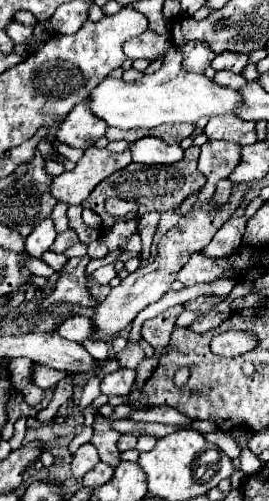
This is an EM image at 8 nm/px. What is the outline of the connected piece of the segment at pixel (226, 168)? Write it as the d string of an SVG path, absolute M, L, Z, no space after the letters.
M208 141L202 145L198 171L206 175L207 183L200 190L200 195L194 206L184 215L192 215L204 201L211 198L220 179L228 177L240 161L240 145L232 141Z

